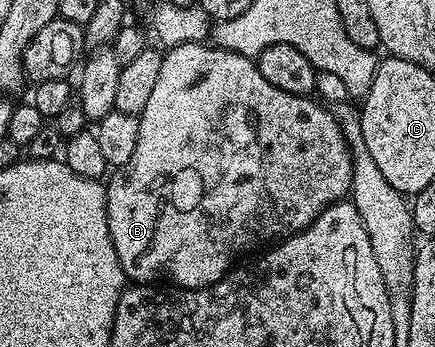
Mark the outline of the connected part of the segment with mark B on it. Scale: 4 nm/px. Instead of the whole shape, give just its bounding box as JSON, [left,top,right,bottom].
[105,43,353,288]

